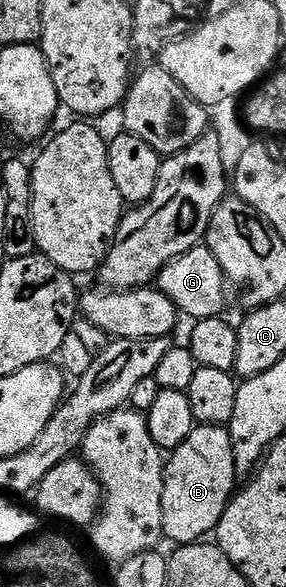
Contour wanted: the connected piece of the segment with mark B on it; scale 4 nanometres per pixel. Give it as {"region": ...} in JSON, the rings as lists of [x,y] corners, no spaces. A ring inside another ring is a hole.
{"region":[[[202,424],[171,453],[164,469],[162,526],[165,537],[172,539],[173,545],[195,544],[215,533],[238,488],[236,452],[237,445],[233,444],[227,427]]]}

